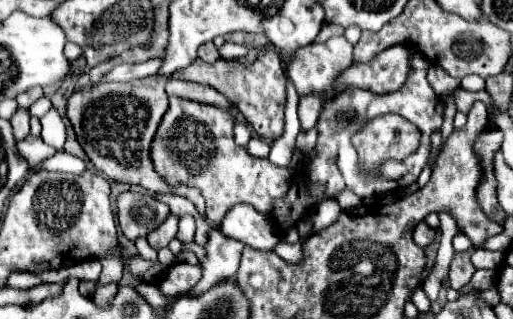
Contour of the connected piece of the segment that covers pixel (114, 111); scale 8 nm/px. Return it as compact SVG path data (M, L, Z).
M152 75L152 77L146 77L144 81L94 85L90 89L76 91L66 103L66 117L70 119L84 153L102 175L118 183L138 185L152 193L182 195L196 205L200 217L206 221L204 197L196 187L190 187L184 183L170 185L162 175L154 173L150 149L152 149L152 139L158 129L158 123L162 121L168 109L168 95L164 91L166 81L168 79L164 77Z

